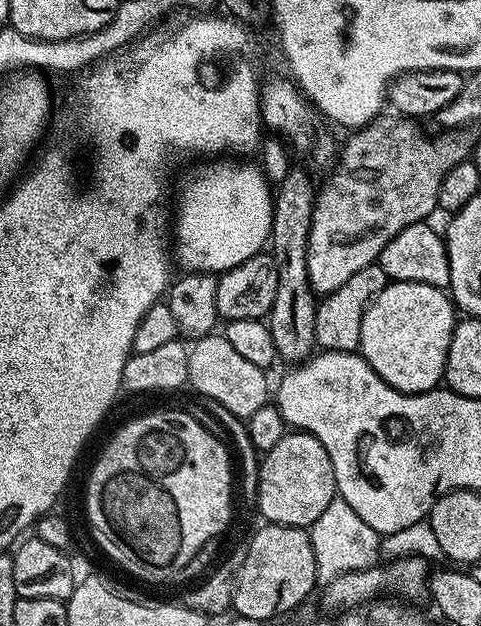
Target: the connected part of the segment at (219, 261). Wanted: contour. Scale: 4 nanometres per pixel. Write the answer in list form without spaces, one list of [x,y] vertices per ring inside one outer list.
[[[216,161],[213,167],[204,167],[188,184],[184,187],[184,192],[180,195],[180,208],[174,211],[174,259],[177,264],[181,263],[185,272],[209,272],[223,273],[234,269],[234,265],[242,265],[242,261],[246,261],[250,257],[261,254],[265,250],[266,244],[269,242],[272,223],[272,207],[274,191],[259,166],[243,167],[240,161]]]

